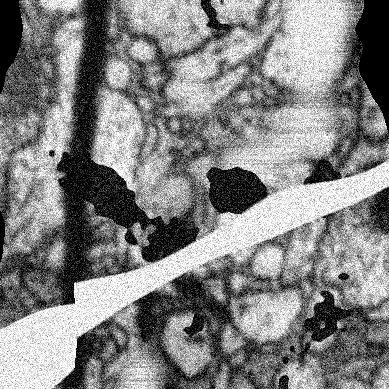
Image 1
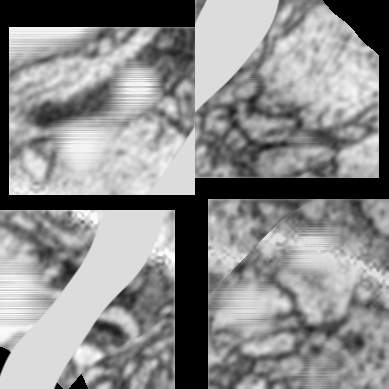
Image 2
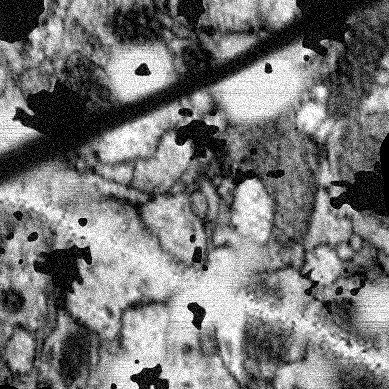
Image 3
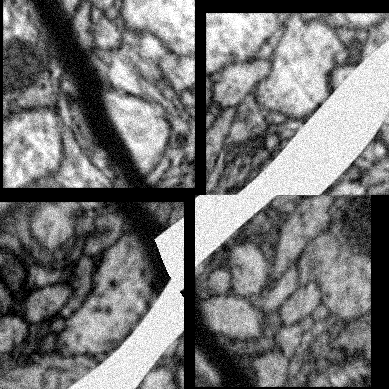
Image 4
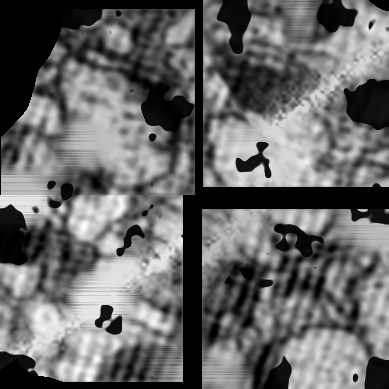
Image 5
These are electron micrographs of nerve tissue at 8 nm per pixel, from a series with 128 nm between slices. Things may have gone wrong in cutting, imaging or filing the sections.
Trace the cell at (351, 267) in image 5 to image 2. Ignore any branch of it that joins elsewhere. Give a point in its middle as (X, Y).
(216, 122)

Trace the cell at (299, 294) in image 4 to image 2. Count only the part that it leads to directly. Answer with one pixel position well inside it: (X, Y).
(275, 371)

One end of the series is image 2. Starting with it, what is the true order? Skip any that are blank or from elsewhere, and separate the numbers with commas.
2, 1, 4, 5, 3

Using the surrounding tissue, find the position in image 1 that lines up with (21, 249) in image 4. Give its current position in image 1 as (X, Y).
(34, 254)

